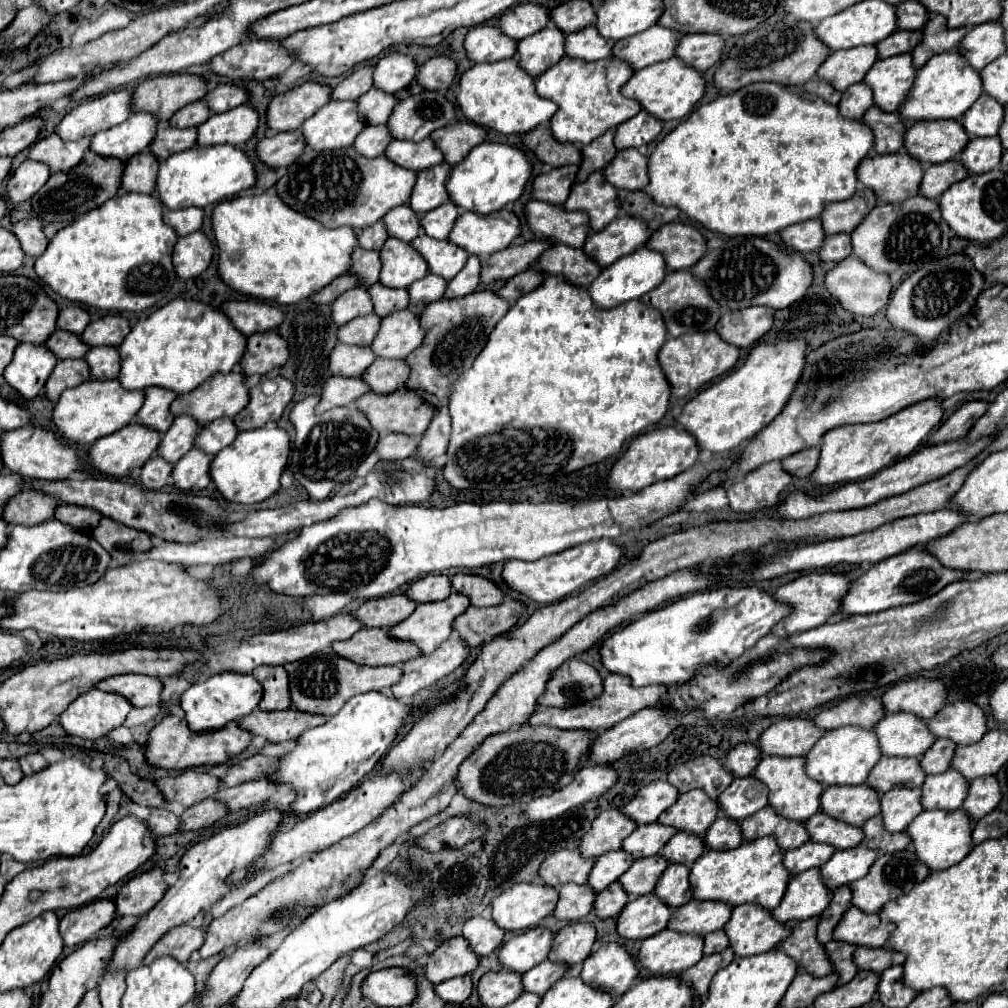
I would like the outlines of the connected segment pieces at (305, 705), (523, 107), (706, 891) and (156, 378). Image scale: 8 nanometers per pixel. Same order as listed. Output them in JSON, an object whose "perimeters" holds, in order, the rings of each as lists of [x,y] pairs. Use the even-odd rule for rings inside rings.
{"perimeters":[[[[334,652],[314,654],[304,660],[296,660],[284,666],[290,676],[290,696],[292,706],[304,712],[334,716],[350,698],[370,692],[370,690],[388,690],[402,678],[400,666],[362,666],[348,658],[342,658]]],[[[518,58],[500,60],[492,64],[474,64],[458,82],[458,108],[474,124],[496,130],[500,134],[524,134],[538,124],[550,122],[556,112],[556,104],[544,100],[534,90],[534,78],[518,68]]],[[[766,836],[754,842],[744,842],[738,848],[726,852],[706,850],[690,868],[688,878],[690,878],[692,900],[698,902],[714,900],[714,902],[724,902],[728,906],[754,904],[762,906],[764,910],[772,910],[780,904],[790,874],[782,866],[782,850],[776,846],[772,836]]],[[[176,298],[146,320],[134,324],[130,334],[118,346],[118,382],[124,390],[158,386],[176,394],[188,394],[206,384],[218,372],[232,372],[232,368],[240,362],[244,348],[246,338],[222,312],[202,302]]]]}

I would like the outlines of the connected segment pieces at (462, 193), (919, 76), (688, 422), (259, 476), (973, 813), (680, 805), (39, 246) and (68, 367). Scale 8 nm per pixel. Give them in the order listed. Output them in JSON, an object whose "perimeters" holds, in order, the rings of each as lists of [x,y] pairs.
{"perimeters":[[[[482,142],[474,146],[460,164],[452,166],[450,176],[446,180],[448,200],[468,212],[476,212],[476,214],[496,212],[506,204],[514,202],[522,194],[530,178],[530,172],[532,172],[530,160],[522,150],[516,150],[508,144]]],[[[944,52],[930,58],[922,68],[916,70],[910,94],[898,106],[896,114],[904,120],[904,124],[950,118],[958,120],[978,100],[980,94],[982,94],[980,74],[974,68],[966,66],[966,60],[958,52]]],[[[804,338],[754,346],[738,368],[694,396],[684,406],[678,422],[698,440],[702,450],[710,450],[712,454],[736,450],[744,440],[756,436],[784,410],[802,378],[808,352],[810,344]]],[[[264,426],[240,432],[228,448],[220,450],[210,462],[210,478],[224,500],[234,504],[256,504],[270,498],[280,488],[280,474],[288,462],[290,438],[282,428]]],[[[994,776],[976,778],[968,786],[968,796],[962,804],[962,810],[966,810],[972,822],[976,822],[996,808],[996,804],[1000,802],[1000,796],[1002,796],[1000,786]]],[[[690,790],[678,796],[678,802],[660,814],[658,822],[672,826],[680,832],[706,834],[710,824],[718,816],[718,804],[710,800],[702,790]]],[[[32,218],[28,222],[20,220],[20,222],[12,224],[12,232],[20,240],[20,246],[22,246],[22,250],[24,250],[26,256],[36,258],[48,246],[48,240],[46,240],[46,236],[42,232],[42,226],[40,226],[40,220],[38,218]]],[[[58,360],[50,378],[46,380],[44,394],[48,400],[56,402],[66,388],[76,388],[90,380],[90,372],[84,360]]]]}

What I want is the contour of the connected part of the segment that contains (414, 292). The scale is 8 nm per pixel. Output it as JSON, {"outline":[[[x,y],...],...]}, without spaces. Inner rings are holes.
{"outline":[[[428,274],[422,280],[412,282],[406,290],[410,294],[410,304],[412,306],[426,306],[426,304],[436,302],[438,298],[444,296],[446,280],[438,278],[436,274]]]}

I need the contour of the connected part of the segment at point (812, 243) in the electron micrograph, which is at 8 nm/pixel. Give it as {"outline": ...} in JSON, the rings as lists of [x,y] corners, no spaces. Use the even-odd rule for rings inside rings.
{"outline":[[[818,218],[810,222],[800,222],[798,226],[788,226],[780,232],[782,242],[796,252],[812,252],[818,250],[824,242],[824,230]]]}

